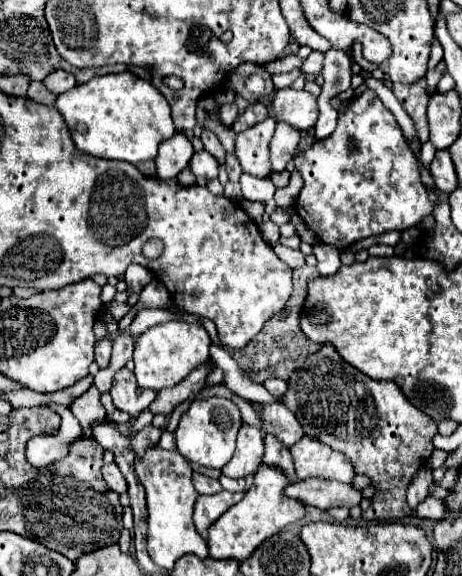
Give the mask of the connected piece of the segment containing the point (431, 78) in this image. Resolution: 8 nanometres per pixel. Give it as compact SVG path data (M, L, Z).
M439 62L433 70L429 70L429 72L425 74L427 90L429 90L429 94L431 94L431 96L437 92L437 82L439 82L439 78L443 76L443 72L445 72L445 64L443 64L443 62Z

